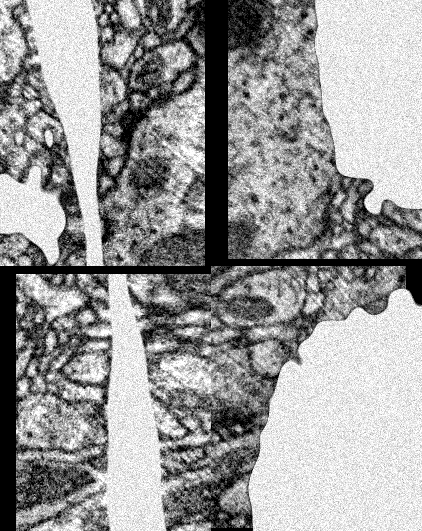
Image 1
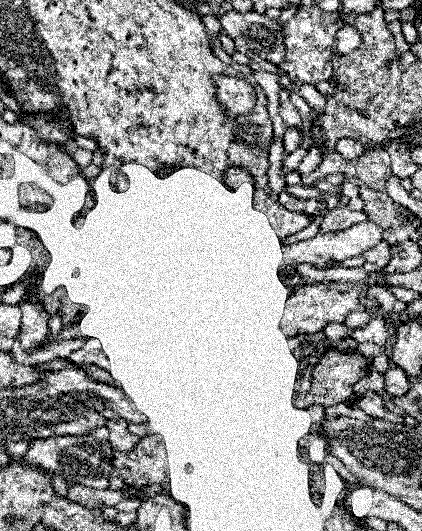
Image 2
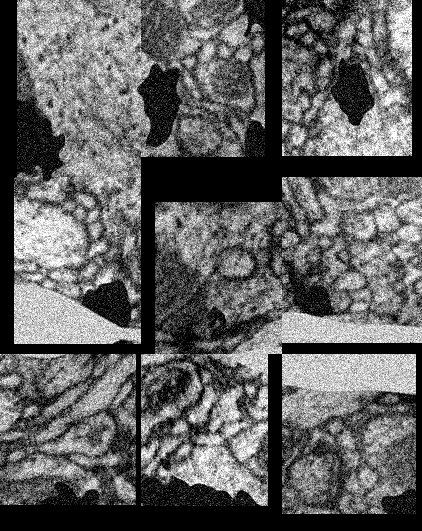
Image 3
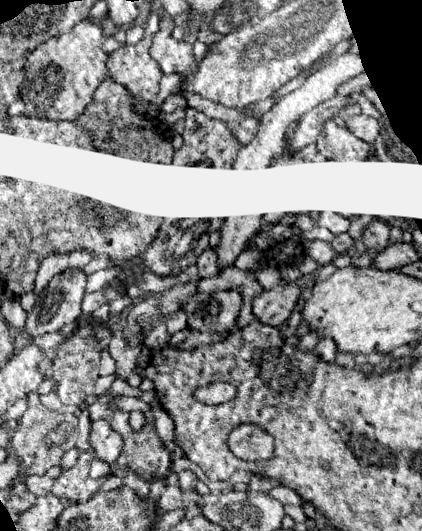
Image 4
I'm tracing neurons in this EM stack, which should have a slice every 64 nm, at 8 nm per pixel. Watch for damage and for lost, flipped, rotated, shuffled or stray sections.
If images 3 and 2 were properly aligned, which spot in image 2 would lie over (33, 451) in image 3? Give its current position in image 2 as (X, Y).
(57, 363)

